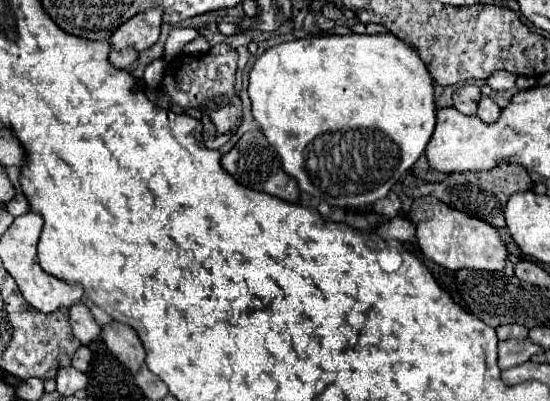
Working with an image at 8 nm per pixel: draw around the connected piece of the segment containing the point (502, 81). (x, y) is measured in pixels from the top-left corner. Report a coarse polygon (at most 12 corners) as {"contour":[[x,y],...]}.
{"contour":[[498,70],[486,80],[492,90],[510,90],[516,76]]}

